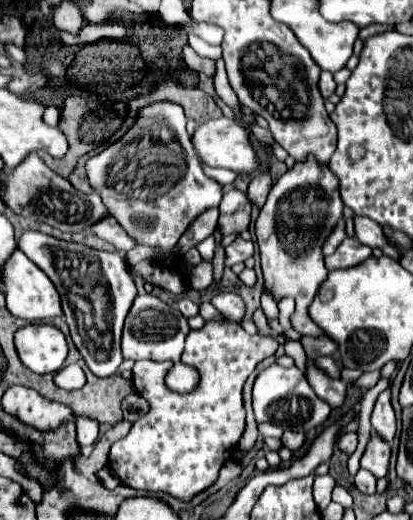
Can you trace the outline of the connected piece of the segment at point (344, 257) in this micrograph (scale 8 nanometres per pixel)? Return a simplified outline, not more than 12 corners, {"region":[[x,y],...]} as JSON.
{"region":[[347,237],[325,267],[347,269],[371,257],[371,247]]}

